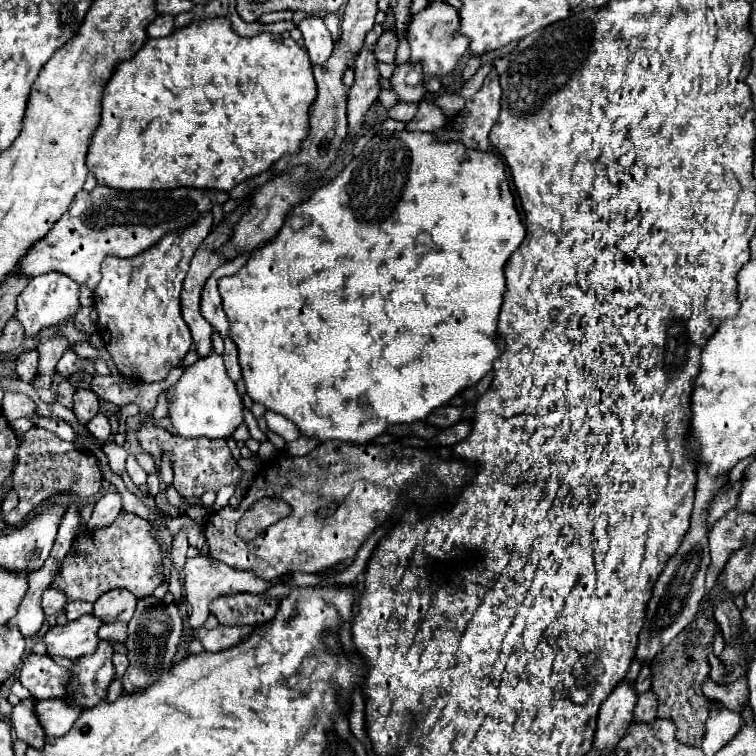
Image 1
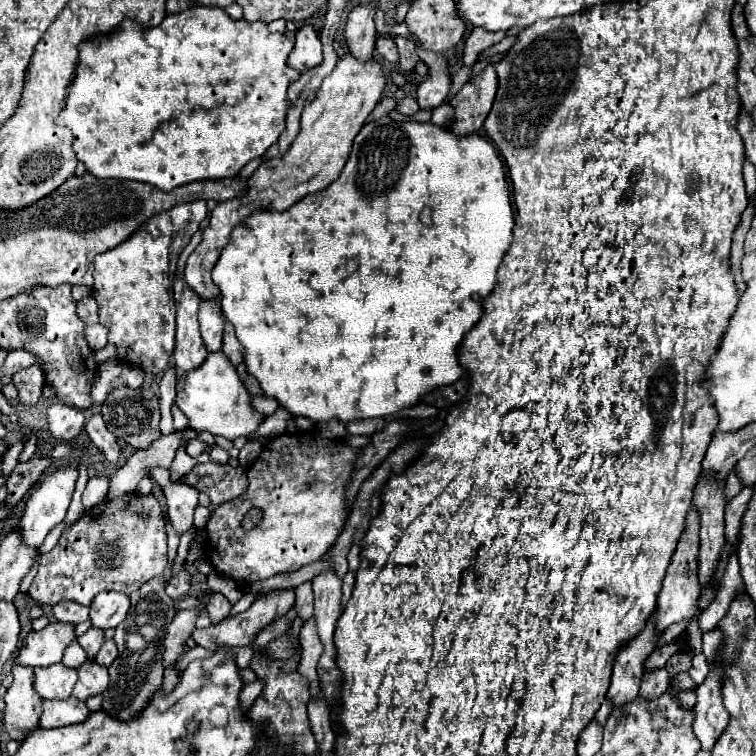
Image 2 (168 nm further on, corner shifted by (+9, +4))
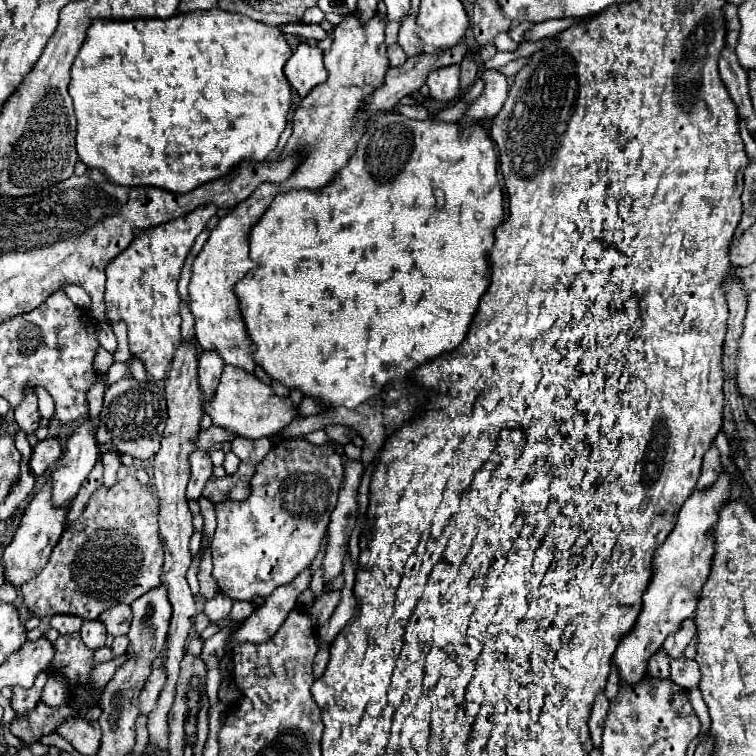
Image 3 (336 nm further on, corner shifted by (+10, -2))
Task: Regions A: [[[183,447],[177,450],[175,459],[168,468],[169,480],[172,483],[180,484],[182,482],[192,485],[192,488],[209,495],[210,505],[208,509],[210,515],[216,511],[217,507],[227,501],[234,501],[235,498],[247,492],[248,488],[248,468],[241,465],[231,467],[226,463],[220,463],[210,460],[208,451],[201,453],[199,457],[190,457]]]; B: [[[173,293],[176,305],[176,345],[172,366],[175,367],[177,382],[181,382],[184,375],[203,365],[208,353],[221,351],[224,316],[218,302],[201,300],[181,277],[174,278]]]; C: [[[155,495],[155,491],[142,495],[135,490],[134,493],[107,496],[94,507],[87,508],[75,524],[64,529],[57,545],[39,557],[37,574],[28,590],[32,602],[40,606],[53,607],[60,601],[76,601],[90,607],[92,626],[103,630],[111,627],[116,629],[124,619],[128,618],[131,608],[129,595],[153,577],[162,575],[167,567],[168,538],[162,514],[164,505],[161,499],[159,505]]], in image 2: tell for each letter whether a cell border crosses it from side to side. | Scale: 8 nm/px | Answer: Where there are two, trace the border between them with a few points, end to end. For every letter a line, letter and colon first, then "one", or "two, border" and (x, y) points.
A: two, border (209, 460), (197, 464), (182, 479), (183, 481)
B: two, border (201, 300), (197, 311), (197, 320), (200, 337), (208, 352)
C: two, border (128, 596), (124, 592), (103, 590), (92, 600), (90, 606)

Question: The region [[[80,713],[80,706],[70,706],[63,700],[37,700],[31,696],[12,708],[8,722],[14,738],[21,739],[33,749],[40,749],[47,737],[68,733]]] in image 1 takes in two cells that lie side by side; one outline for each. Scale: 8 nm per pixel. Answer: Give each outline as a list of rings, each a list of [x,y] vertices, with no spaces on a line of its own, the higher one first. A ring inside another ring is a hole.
[[[33,696],[20,700],[18,705],[12,708],[8,722],[13,728],[14,738],[21,739],[33,749],[40,749],[44,747],[47,736],[34,714],[34,702],[36,701],[37,699]]]
[[[63,700],[34,702],[34,714],[47,737],[60,737],[68,733],[80,713],[80,706],[70,706]]]

